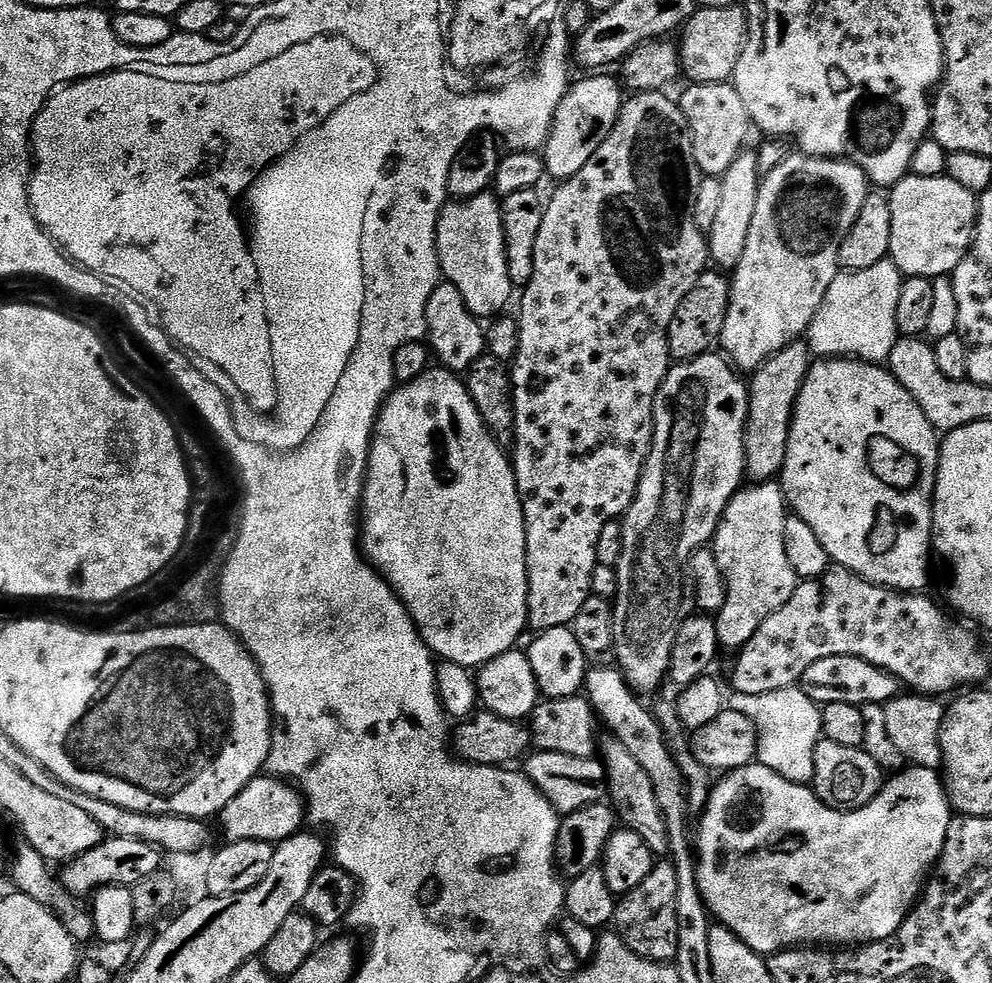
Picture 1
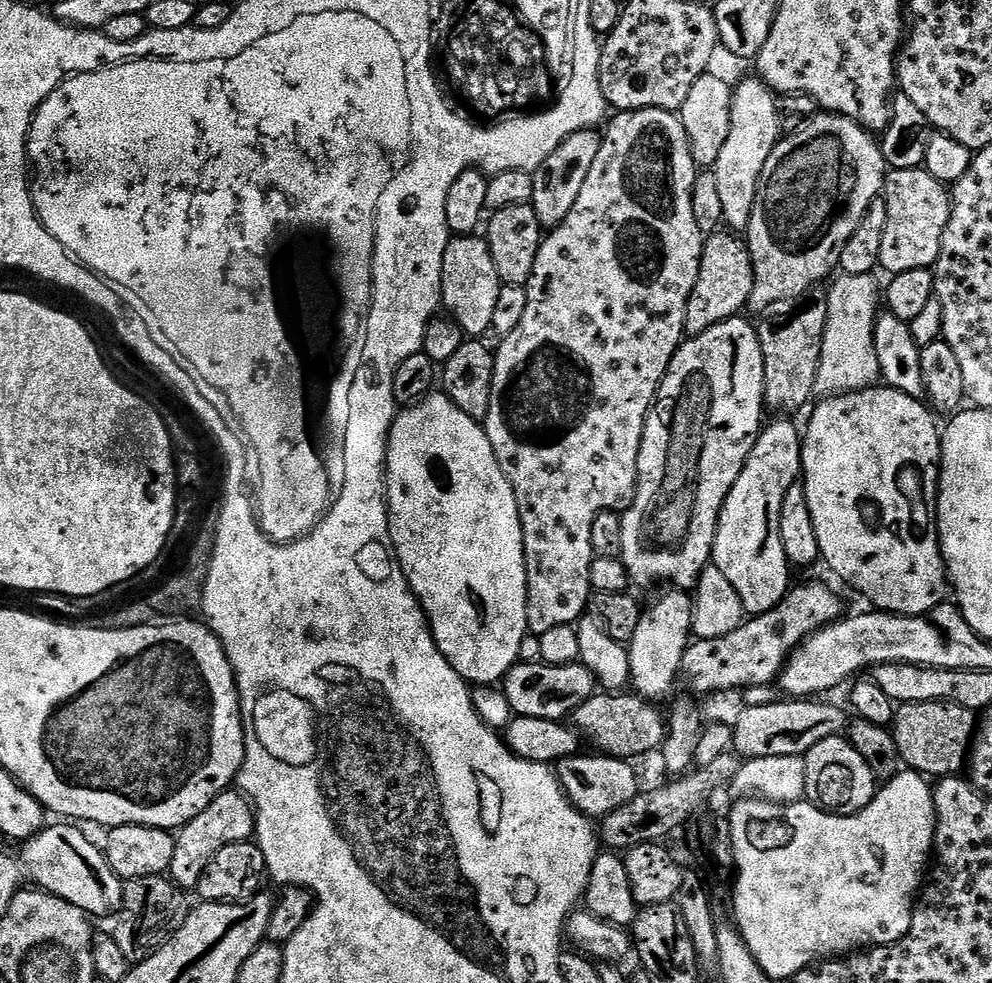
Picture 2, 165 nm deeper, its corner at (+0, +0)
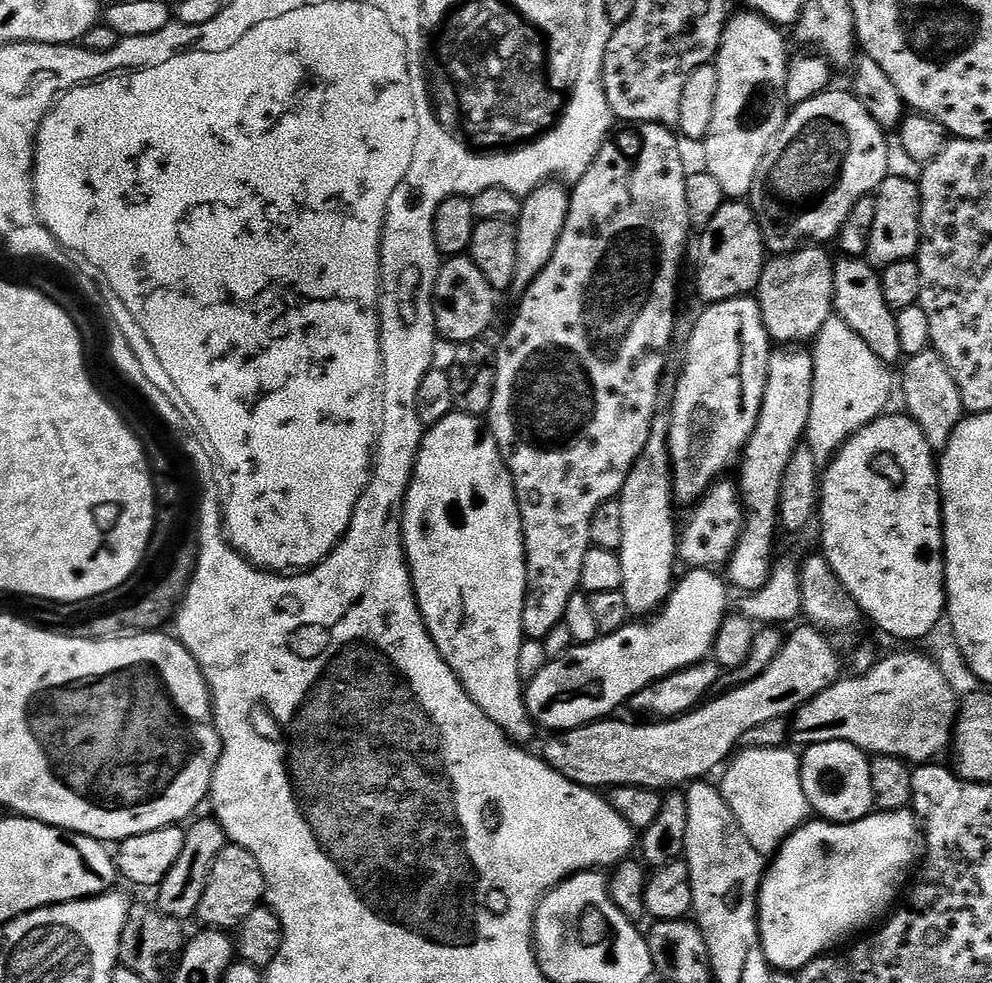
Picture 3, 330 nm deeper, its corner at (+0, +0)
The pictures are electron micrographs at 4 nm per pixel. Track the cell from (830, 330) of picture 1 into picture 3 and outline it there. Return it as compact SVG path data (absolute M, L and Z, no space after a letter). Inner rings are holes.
M833 314L816 336L811 349L814 358L814 390L810 398L810 422L806 433L806 447L822 466L827 465L840 447L858 430L885 415L892 396L892 376L884 364L862 342L846 321Z

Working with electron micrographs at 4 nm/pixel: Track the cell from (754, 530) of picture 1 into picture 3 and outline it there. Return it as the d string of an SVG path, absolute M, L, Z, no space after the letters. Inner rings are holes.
M780 346L773 351L771 358L768 360L768 381L764 387L764 401L762 402L762 410L760 417L756 423L756 429L751 438L748 439L747 446L744 447L742 459L739 461L738 469L740 468L740 476L738 475L738 483L740 486L740 497L744 499L744 511L746 519L744 522L744 533L740 535L738 546L734 550L731 560L726 565L726 571L732 575L731 583L741 588L740 592L749 594L759 591L760 588L766 586L768 577L771 575L774 565L774 557L772 558L772 547L776 544L776 528L778 532L778 521L780 519L780 495L782 494L782 480L786 478L786 468L790 466L790 458L796 453L797 448L801 447L802 441L805 439L808 423L810 422L810 398L814 390L814 358L811 351L804 346Z

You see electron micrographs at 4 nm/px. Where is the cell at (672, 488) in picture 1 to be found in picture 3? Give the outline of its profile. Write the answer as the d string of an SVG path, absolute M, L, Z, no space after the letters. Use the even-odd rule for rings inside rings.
M740 296L736 300L727 300L717 304L709 304L703 309L705 312L696 320L696 329L692 332L692 337L688 340L688 353L685 354L684 369L680 372L680 381L676 384L676 393L672 396L672 420L668 430L668 449L672 459L672 494L677 505L685 504L691 506L696 501L701 500L708 492L708 489L725 475L728 467L735 465L741 459L744 447L748 444L748 439L754 434L756 423L762 410L764 401L764 387L768 381L768 360L774 351L773 341L768 338L768 331L764 329L760 305L755 299L747 296Z

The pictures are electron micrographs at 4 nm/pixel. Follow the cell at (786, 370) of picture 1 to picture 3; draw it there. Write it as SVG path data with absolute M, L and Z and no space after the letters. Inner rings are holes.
M804 246L787 254L776 254L764 265L754 299L760 305L769 340L780 346L804 346L816 336L834 314L836 303L836 260L824 246Z

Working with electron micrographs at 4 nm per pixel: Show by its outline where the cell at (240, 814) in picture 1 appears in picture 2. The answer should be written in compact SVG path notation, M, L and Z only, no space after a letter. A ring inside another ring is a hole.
M229 790L218 794L198 818L175 833L176 845L174 858L170 869L170 879L173 884L185 890L195 889L199 885L206 866L210 866L210 858L222 850L222 846L230 846L238 842L249 842L256 830L256 818L251 800L239 790Z

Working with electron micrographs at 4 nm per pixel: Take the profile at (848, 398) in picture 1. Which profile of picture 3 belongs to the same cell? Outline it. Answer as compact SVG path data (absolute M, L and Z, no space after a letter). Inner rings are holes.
M885 414L870 422L858 434L854 434L847 440L839 452L832 457L830 463L823 469L820 481L820 503L818 505L818 519L821 522L821 534L819 543L824 546L822 555L828 560L834 574L842 582L842 586L854 598L854 602L860 607L861 613L868 616L888 636L896 640L920 640L928 636L940 620L946 616L946 589L944 586L944 515L940 513L940 474L938 471L938 456L930 446L926 434L915 424L912 417L907 414L891 416Z

